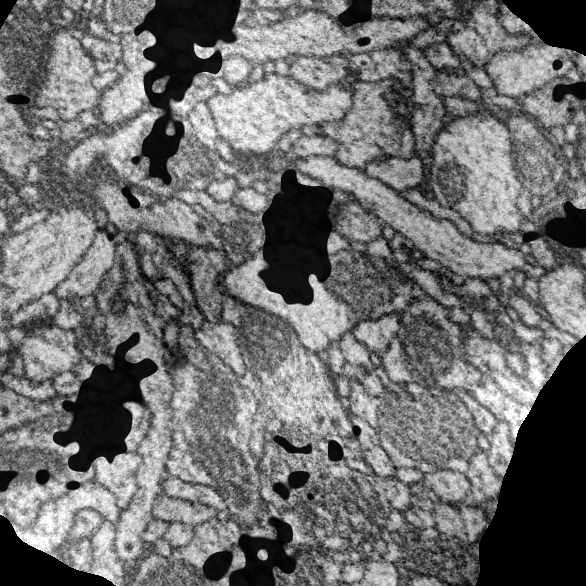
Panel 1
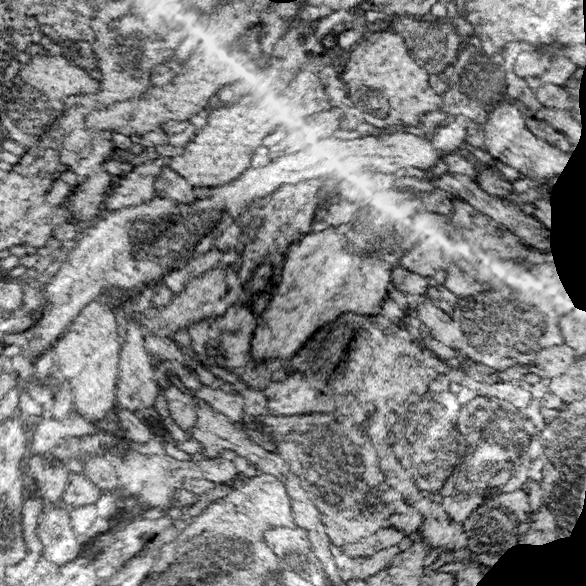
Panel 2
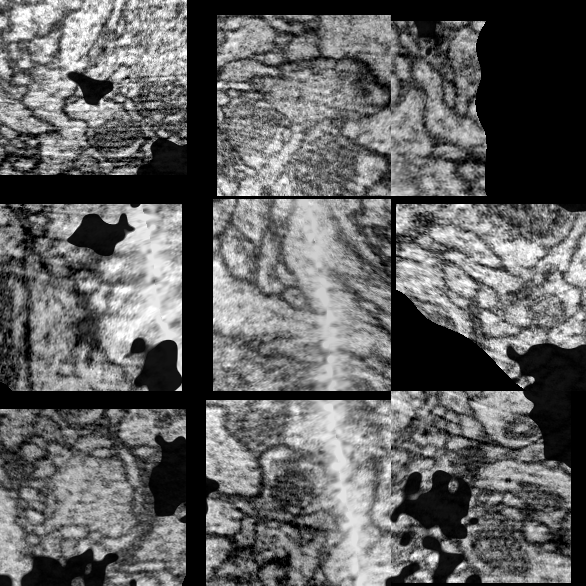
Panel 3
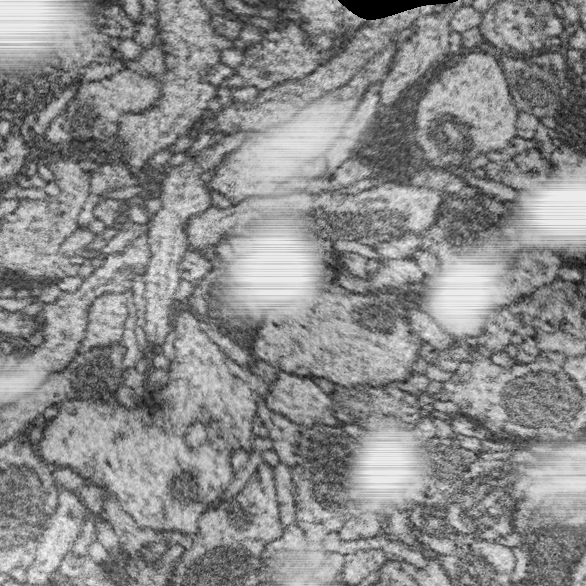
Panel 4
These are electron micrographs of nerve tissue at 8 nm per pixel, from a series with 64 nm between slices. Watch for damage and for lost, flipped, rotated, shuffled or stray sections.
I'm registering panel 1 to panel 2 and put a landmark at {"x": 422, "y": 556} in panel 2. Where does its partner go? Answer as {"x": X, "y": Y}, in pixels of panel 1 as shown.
{"x": 228, "y": 538}

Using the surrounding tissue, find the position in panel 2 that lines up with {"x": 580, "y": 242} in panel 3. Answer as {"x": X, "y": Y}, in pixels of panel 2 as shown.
{"x": 286, "y": 489}

